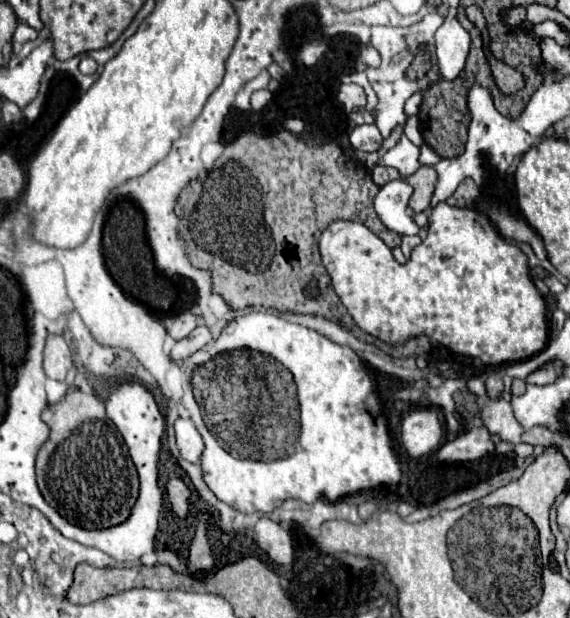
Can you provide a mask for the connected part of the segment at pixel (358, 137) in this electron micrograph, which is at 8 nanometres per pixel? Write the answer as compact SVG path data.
M360 125L350 133L350 145L360 151L378 151L382 135L376 125Z

